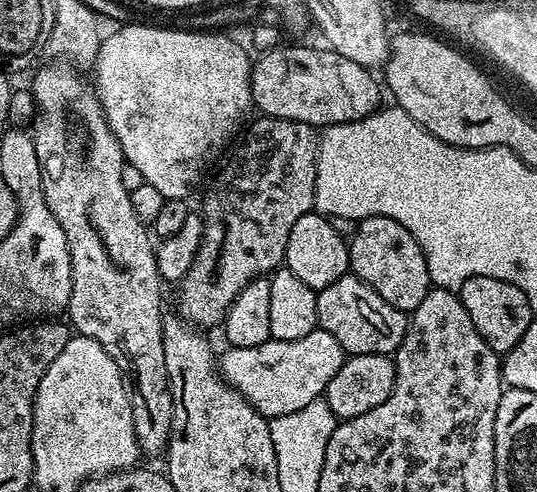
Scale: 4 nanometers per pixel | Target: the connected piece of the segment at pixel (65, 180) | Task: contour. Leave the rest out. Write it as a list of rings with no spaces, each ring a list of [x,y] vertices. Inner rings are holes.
[[[62,64],[50,65],[54,66],[44,67],[35,76],[34,86],[32,85],[34,101],[37,102],[37,111],[32,119],[32,126],[34,126],[32,137],[34,139],[34,147],[36,148],[36,156],[42,162],[42,191],[46,197],[48,208],[51,209],[57,223],[64,230],[64,236],[67,237],[68,252],[71,256],[72,288],[70,305],[68,307],[68,315],[70,314],[68,322],[81,337],[97,340],[100,348],[104,348],[104,352],[108,352],[108,356],[112,356],[112,360],[116,360],[116,364],[122,369],[130,391],[132,428],[136,432],[138,449],[143,455],[161,455],[165,451],[168,440],[170,439],[170,429],[172,428],[172,396],[170,395],[170,385],[168,384],[168,368],[164,368],[164,336],[162,335],[162,319],[164,317],[164,311],[162,311],[162,289],[164,289],[164,283],[158,274],[156,260],[154,259],[156,246],[153,241],[150,243],[150,238],[152,239],[151,231],[148,229],[147,223],[140,221],[136,216],[136,212],[132,208],[130,192],[124,188],[124,180],[121,179],[121,172],[124,165],[122,149],[112,132],[112,128],[108,124],[108,120],[104,116],[102,105],[98,99],[98,91],[94,89],[93,85],[87,79],[86,82],[82,79],[85,77],[79,71],[67,68]]]

